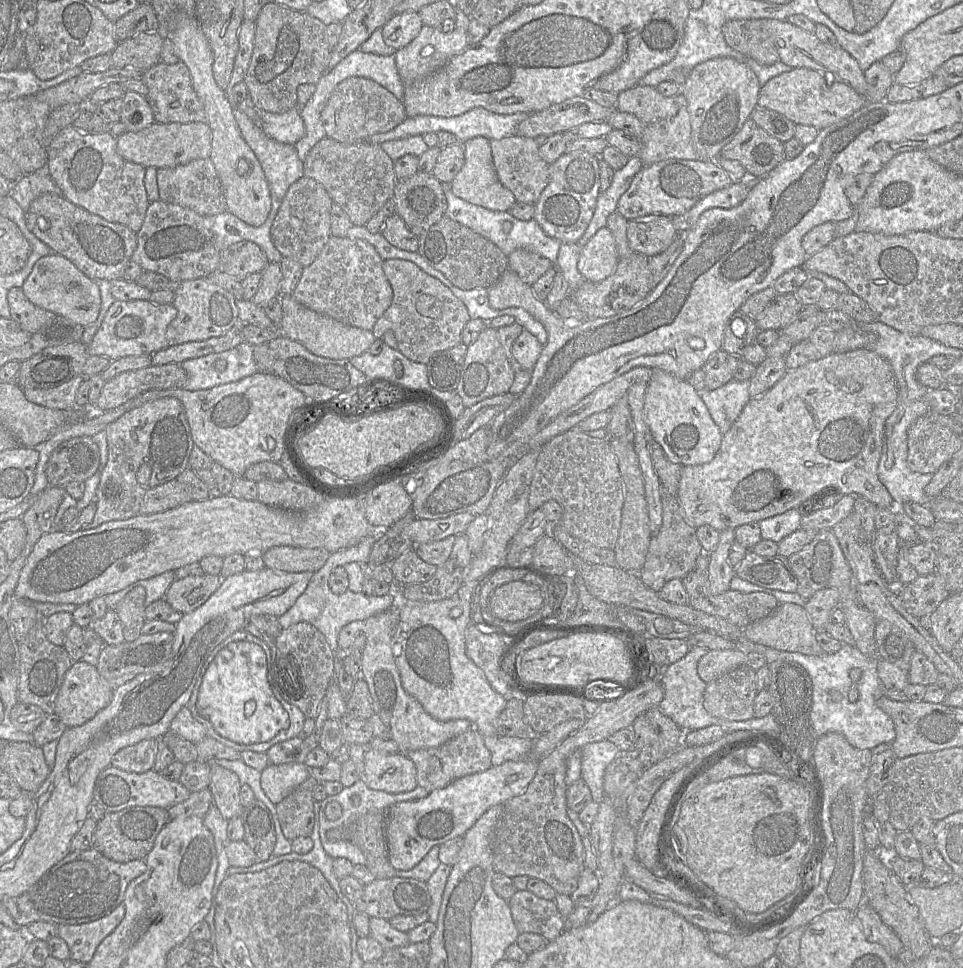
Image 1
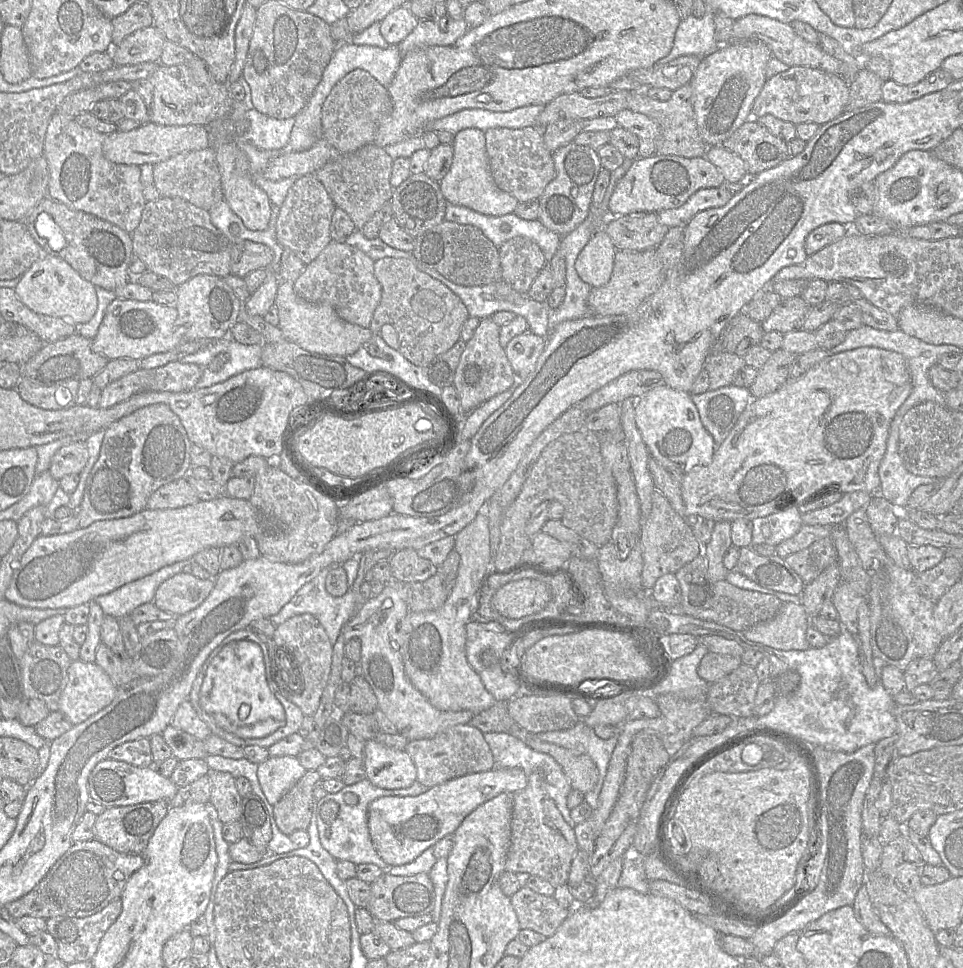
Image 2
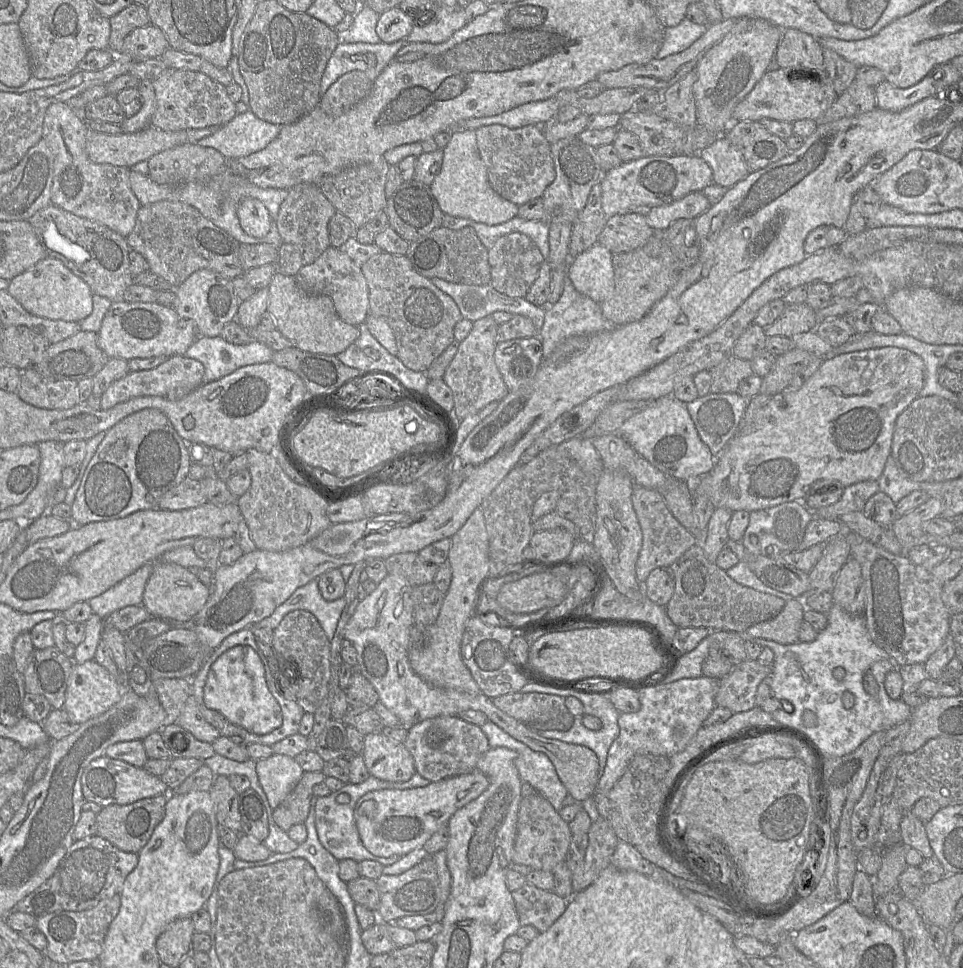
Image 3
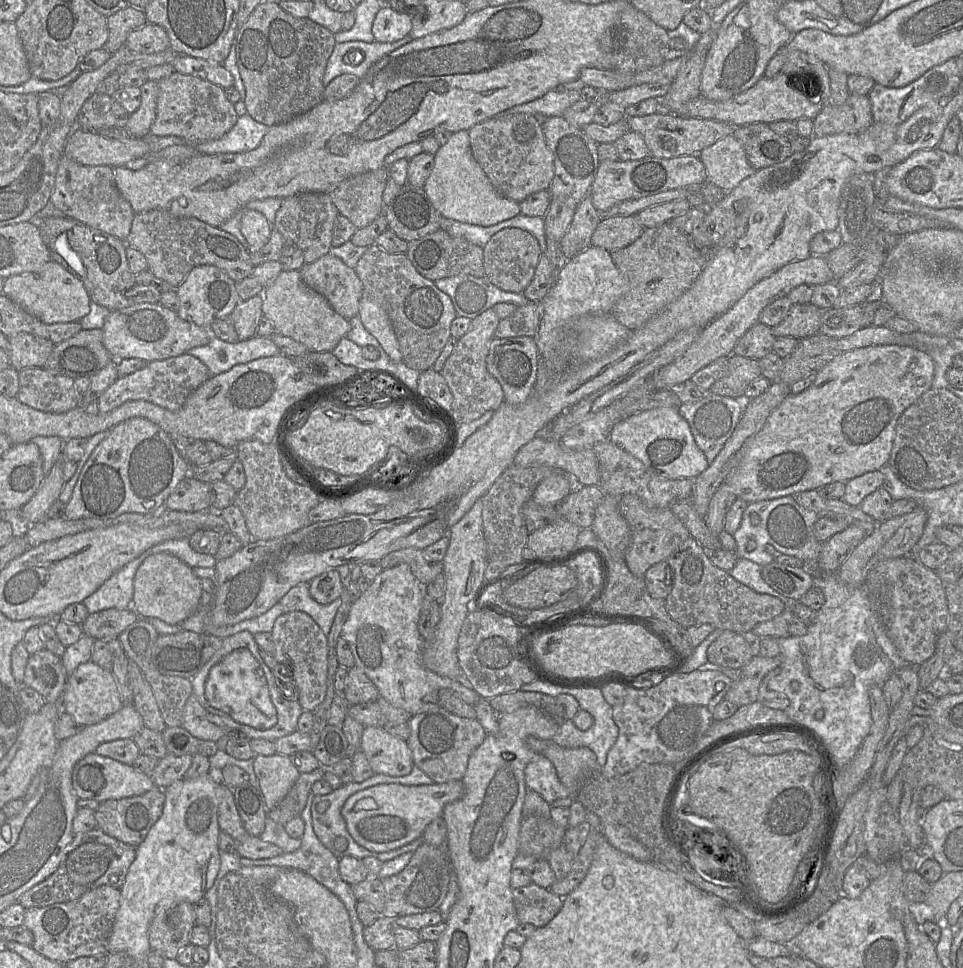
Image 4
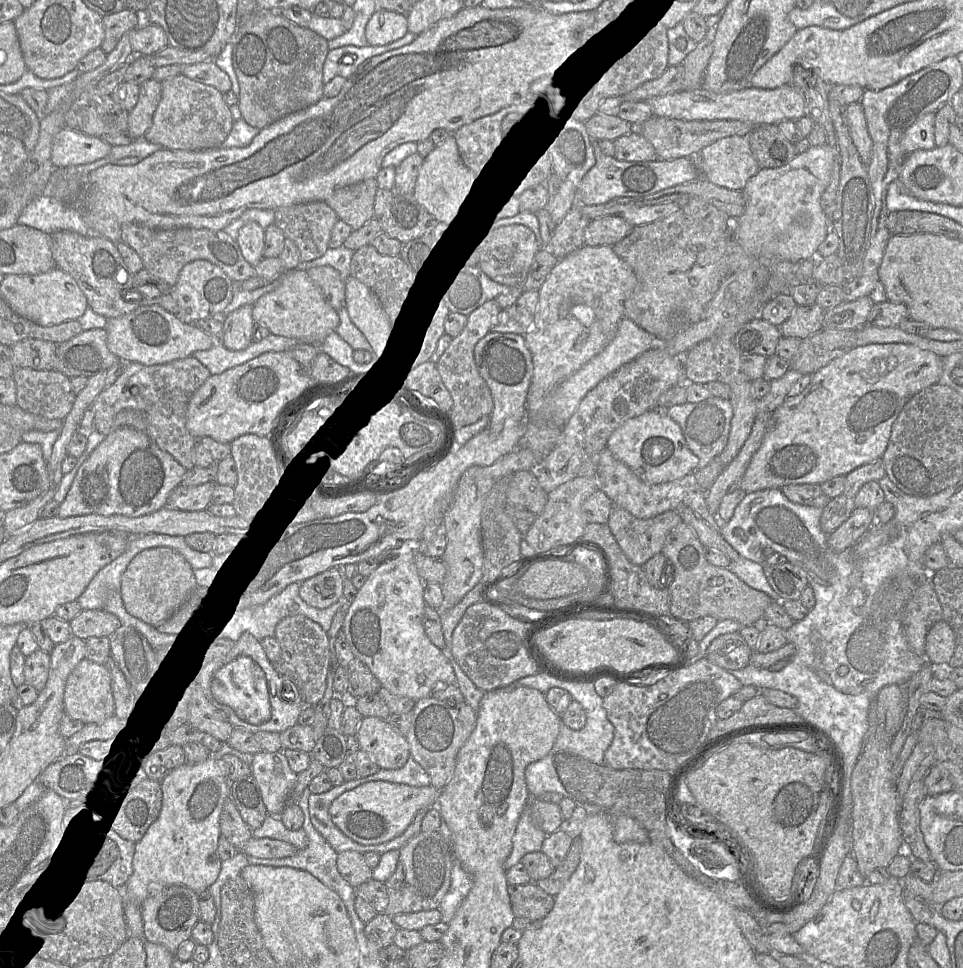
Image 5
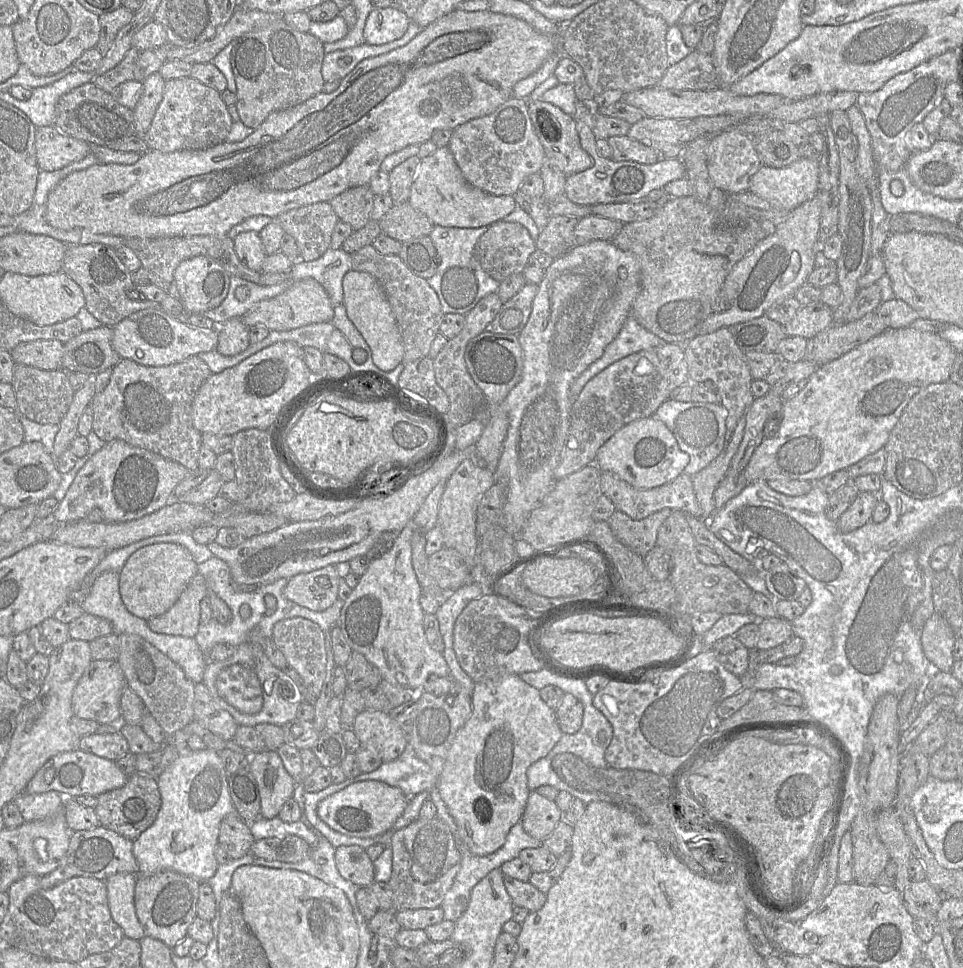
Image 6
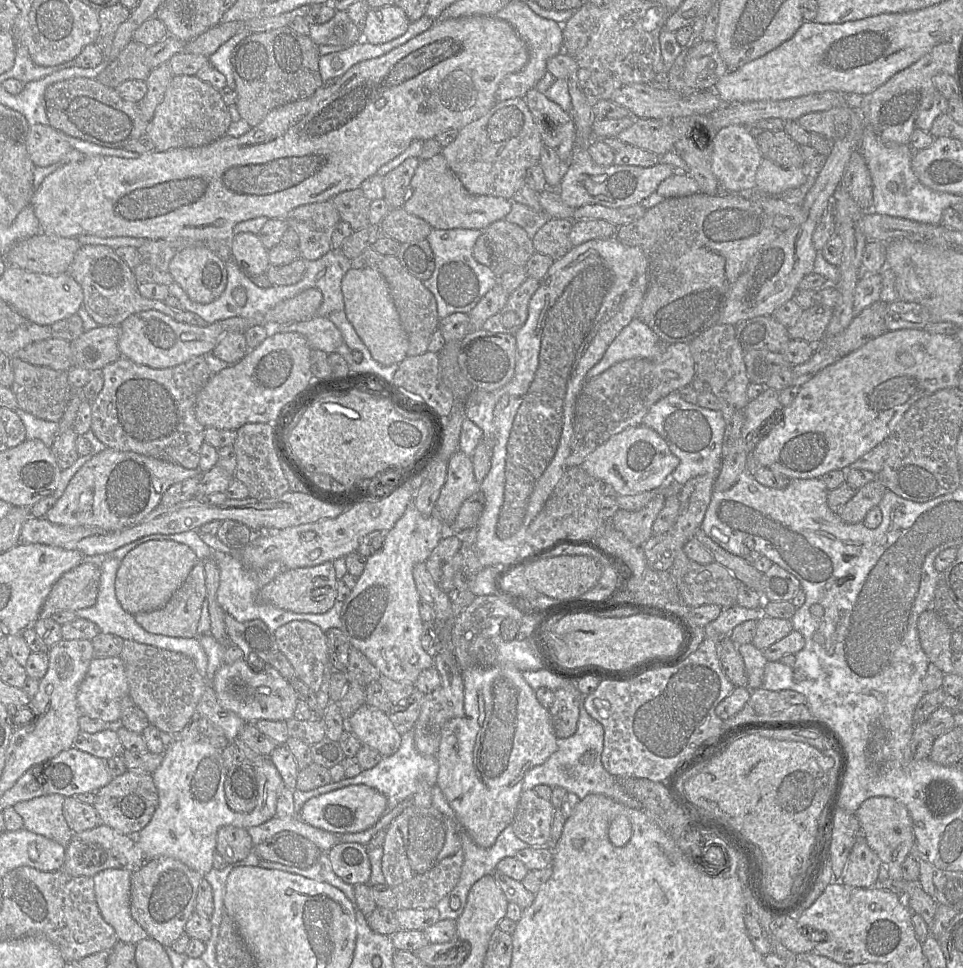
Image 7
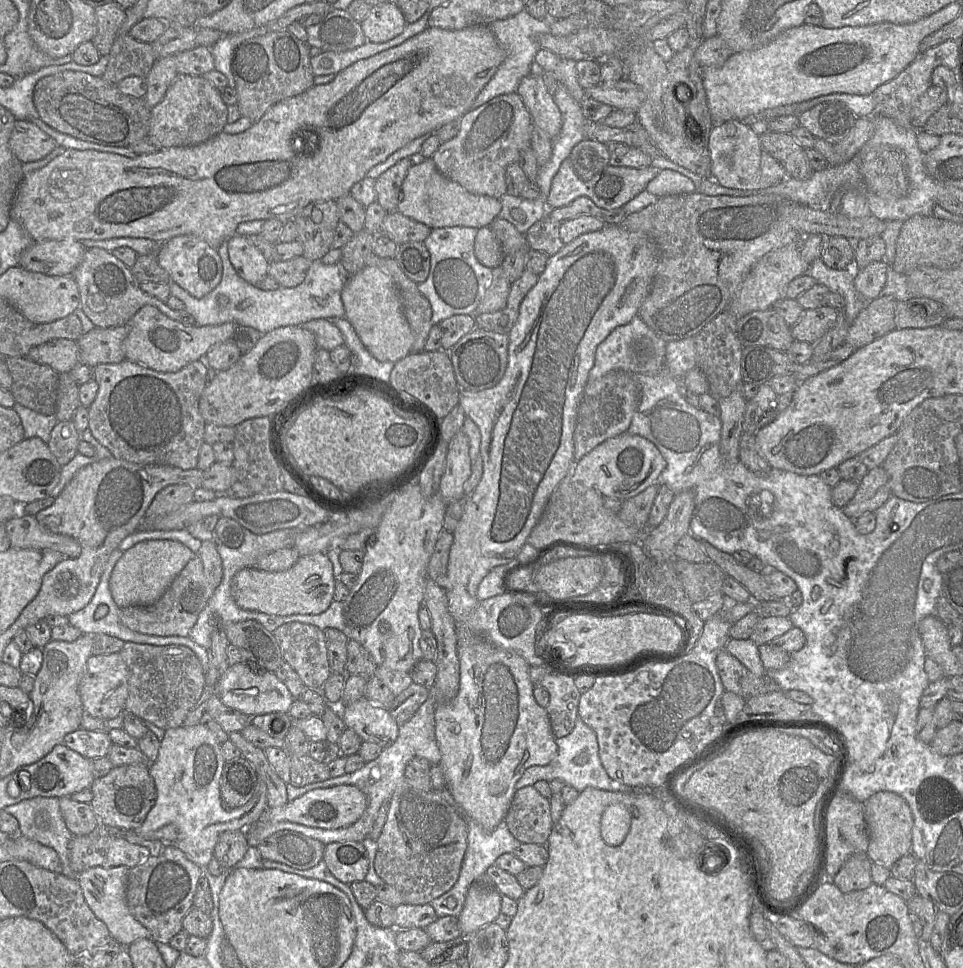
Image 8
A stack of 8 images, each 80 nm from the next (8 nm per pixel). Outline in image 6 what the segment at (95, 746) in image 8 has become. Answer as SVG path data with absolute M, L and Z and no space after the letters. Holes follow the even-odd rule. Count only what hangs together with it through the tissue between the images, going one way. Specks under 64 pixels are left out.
M120 732L82 736L78 748L112 761L117 761L129 752L128 742Z

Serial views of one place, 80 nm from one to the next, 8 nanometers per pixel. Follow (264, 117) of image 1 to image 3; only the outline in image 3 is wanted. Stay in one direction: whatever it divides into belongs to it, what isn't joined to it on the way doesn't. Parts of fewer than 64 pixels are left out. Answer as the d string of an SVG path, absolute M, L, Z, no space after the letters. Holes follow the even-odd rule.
M249 110L220 127L187 130L188 143L213 148L227 160L235 160L264 149L282 126L263 121Z

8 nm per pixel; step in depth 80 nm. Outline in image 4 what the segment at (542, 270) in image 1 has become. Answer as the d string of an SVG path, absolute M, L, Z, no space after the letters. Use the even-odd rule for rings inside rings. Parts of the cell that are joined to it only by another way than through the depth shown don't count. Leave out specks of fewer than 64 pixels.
M508 227L495 233L483 247L486 277L496 287L514 293L523 293L531 283L542 249L537 239L528 231Z

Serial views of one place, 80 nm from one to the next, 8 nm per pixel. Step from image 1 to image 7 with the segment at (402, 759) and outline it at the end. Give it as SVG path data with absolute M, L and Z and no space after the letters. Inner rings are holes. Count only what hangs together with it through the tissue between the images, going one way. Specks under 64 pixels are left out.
M366 703L347 719L347 727L362 744L377 750L384 757L396 753L401 745L401 734L388 713Z

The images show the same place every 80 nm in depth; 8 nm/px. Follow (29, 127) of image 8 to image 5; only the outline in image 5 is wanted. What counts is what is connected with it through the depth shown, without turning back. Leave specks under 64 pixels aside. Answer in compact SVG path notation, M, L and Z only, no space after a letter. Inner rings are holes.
M63 128L53 139L51 161L56 169L64 169L105 158L111 149L100 138Z

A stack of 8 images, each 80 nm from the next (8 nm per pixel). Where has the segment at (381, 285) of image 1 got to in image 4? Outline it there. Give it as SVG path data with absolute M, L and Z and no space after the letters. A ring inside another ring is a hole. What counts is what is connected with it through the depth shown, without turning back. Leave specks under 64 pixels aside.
M329 253L304 264L299 270L303 282L327 299L331 307L346 320L358 316L363 283L341 259Z

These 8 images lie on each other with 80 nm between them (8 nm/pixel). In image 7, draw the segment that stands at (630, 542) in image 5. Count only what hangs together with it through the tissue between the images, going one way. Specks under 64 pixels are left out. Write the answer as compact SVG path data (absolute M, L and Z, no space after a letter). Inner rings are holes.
M658 494L642 509L629 511L619 508L610 520L611 525L627 539L643 546L653 535L653 523L664 506L665 496Z

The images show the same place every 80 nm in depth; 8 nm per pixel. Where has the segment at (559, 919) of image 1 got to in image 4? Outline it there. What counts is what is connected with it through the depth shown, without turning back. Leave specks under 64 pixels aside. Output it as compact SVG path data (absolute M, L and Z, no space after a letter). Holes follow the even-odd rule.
M533 882L512 889L512 894L520 923L530 923L536 928L547 925L563 906L562 897Z

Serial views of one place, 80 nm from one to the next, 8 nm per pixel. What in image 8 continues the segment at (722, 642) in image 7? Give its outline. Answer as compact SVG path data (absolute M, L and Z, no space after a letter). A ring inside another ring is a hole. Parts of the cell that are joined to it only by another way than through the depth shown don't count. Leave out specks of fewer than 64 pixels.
M725 649L717 655L716 667L725 691L737 694L745 700L780 690L766 673L761 677L754 675Z

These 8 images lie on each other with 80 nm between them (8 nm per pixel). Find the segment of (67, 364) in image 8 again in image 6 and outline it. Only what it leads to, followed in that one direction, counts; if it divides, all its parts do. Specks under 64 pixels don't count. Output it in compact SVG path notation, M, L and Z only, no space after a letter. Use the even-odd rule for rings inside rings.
M59 340L22 342L11 351L16 364L24 364L42 370L61 369L63 353L64 343Z

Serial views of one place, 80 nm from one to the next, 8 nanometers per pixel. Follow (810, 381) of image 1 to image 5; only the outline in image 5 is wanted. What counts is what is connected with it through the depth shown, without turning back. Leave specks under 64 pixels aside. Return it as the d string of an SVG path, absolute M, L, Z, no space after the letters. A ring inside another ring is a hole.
M904 343L867 344L852 348L812 374L811 382L799 394L787 397L771 414L769 429L753 454L739 488L746 494L765 489L781 489L793 484L821 484L836 476L881 459L892 426L905 404L923 389L938 383L943 358Z

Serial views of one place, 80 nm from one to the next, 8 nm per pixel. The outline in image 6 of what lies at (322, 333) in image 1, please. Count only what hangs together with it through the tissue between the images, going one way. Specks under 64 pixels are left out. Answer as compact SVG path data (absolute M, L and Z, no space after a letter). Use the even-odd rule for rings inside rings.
M304 278L280 295L256 303L241 320L248 327L264 325L270 331L287 331L309 324L331 322L333 316L334 306L322 285L313 278Z

